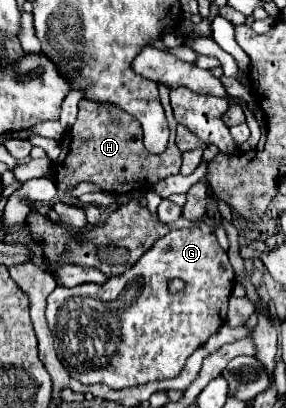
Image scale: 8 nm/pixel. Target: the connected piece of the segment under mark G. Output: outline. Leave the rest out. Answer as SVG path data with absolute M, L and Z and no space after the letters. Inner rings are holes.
M201 227L173 229L165 235L165 261L147 261L145 253L133 267L117 277L109 277L103 285L83 283L73 287L73 291L57 287L49 295L47 321L55 337L57 357L61 359L67 373L81 383L103 383L115 391L177 377L187 357L225 323L227 301L233 285L235 273L229 257L211 231ZM173 279L181 279L185 283L185 287L177 293L169 293L169 283Z

